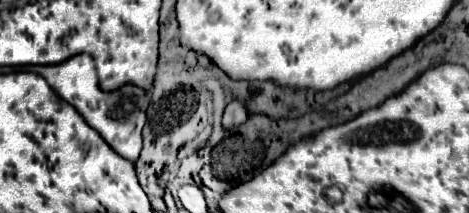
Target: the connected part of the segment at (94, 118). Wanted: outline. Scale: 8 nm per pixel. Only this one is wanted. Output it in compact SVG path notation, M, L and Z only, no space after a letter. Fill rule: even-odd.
M87 54L73 56L65 64L57 64L57 66L31 66L31 72L37 72L39 76L43 76L47 80L47 84L65 102L73 104L73 108L77 108L77 112L85 118L85 122L91 128L95 128L103 136L103 140L119 156L125 156L131 162L137 160L137 156L141 152L141 128L145 124L145 112L149 106L149 94L147 92L143 92L141 88L135 88L135 86L127 86L127 88L121 88L117 92L105 94L99 88L93 58Z

